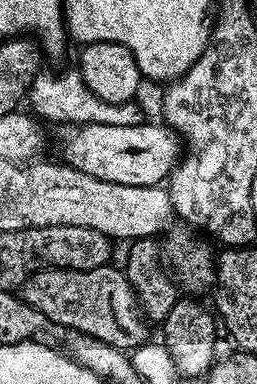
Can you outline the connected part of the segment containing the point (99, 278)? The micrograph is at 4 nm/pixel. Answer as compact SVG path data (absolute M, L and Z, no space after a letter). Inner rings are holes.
M116 265L90 270L44 268L21 284L20 296L47 317L51 324L93 336L119 351L128 353L149 342L146 316L140 309L127 274L121 268L119 271Z

